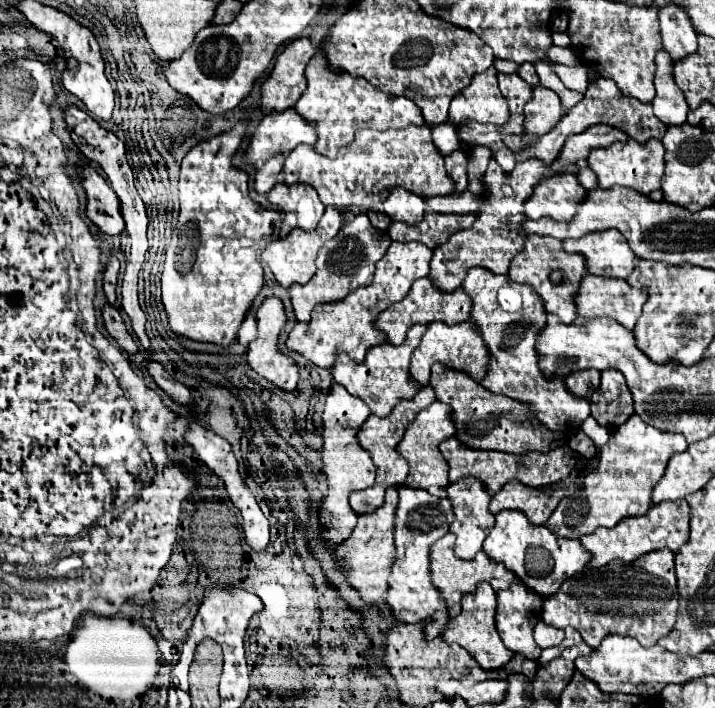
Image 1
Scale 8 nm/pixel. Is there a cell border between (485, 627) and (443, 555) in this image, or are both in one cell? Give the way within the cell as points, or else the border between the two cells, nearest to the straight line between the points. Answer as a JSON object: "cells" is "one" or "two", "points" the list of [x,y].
{"cells":"two","points":[[450,619],[454,619],[461,613],[461,601],[464,594],[474,593],[479,583],[489,583],[492,590],[496,592]]}

